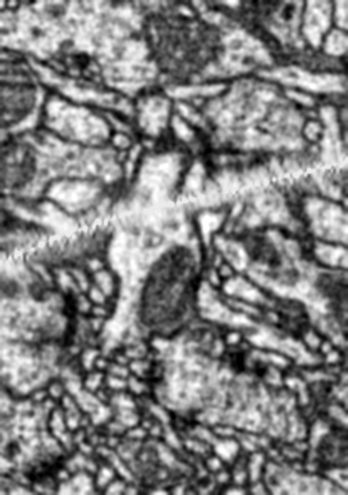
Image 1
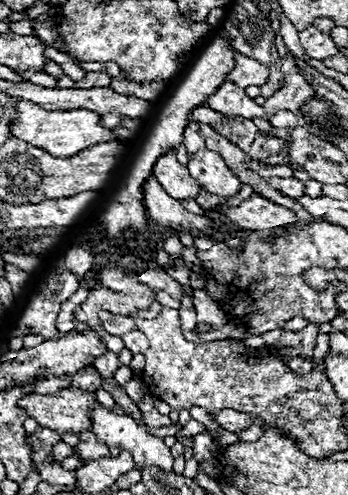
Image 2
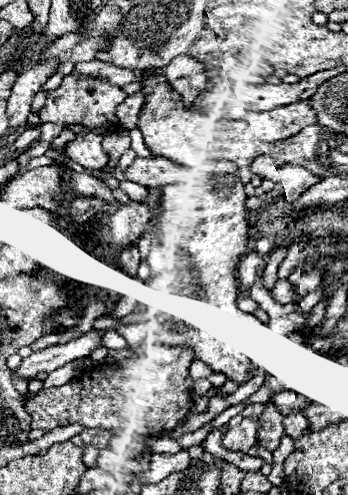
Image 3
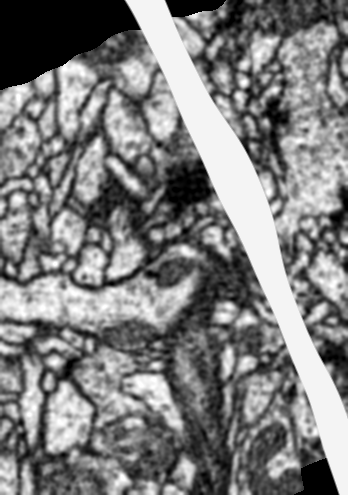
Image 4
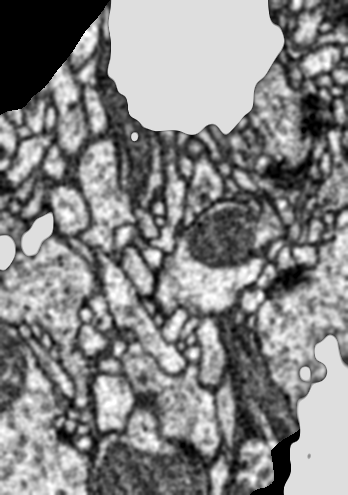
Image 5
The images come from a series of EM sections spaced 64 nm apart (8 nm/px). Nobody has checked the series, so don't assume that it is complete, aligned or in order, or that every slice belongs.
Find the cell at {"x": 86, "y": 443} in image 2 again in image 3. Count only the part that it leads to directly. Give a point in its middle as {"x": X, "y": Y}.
{"x": 255, "y": 482}

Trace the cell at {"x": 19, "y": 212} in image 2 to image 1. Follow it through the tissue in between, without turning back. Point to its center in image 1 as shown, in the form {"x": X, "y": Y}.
{"x": 72, "y": 195}

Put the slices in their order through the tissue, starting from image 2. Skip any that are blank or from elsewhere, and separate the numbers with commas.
2, 4, 3, 1, 5

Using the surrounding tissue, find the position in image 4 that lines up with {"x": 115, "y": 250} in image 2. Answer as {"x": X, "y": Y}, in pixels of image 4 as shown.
{"x": 191, "y": 279}

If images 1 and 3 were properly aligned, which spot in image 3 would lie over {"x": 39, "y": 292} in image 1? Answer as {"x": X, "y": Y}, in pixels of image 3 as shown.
{"x": 335, "y": 308}

